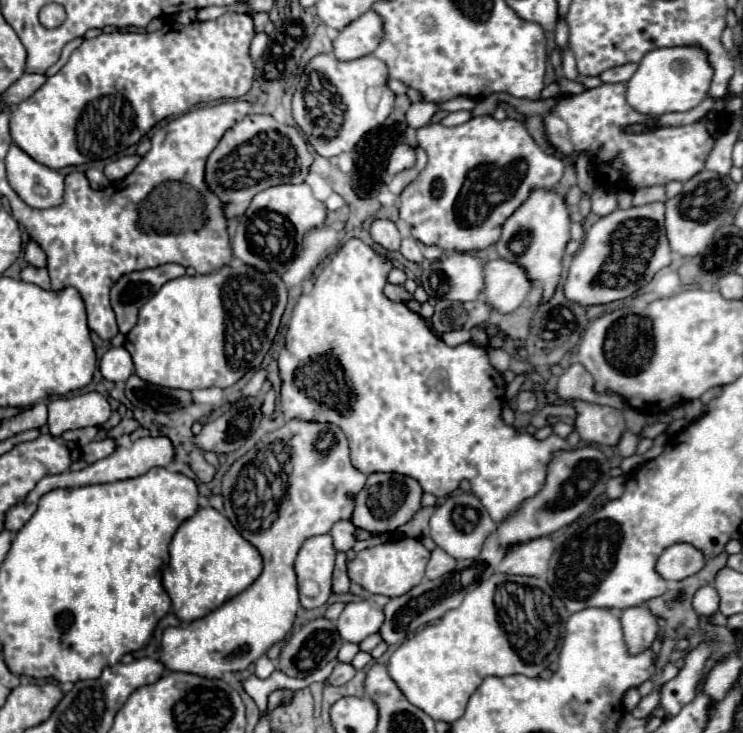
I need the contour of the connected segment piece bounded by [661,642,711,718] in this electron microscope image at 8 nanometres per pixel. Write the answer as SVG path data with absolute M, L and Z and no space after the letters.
M703 642L695 650L687 652L685 666L679 670L679 674L669 680L661 690L661 708L669 716L675 716L687 702L695 698L697 684L703 678L703 666L709 658L709 644Z

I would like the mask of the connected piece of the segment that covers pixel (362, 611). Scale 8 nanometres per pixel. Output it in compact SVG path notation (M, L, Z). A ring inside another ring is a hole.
M365 600L349 602L337 618L337 630L345 642L359 644L367 636L375 634L383 624L383 612L369 606Z

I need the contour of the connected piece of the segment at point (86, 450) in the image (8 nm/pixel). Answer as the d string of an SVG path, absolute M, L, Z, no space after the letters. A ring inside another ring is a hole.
M105 438L101 442L89 442L87 446L83 446L83 454L81 454L81 460L85 464L93 464L105 456L109 456L111 452L115 450L115 442L111 438Z

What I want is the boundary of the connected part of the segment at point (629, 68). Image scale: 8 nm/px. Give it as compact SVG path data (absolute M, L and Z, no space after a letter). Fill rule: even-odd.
M623 64L623 66L601 72L599 78L603 82L627 82L635 74L635 70L637 70L637 64Z

